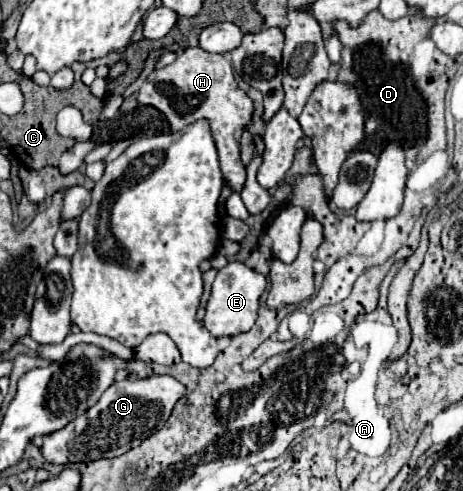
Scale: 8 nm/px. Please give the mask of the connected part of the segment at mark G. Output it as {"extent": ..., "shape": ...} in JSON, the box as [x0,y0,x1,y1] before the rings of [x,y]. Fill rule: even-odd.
{"extent":[41,375,185,465],"shape":[[[151,375],[145,379],[125,377],[121,381],[115,381],[89,411],[75,417],[71,423],[67,423],[67,427],[45,435],[41,453],[49,463],[55,465],[89,463],[103,457],[119,457],[159,431],[169,419],[173,405],[183,395],[185,385],[181,385],[171,375]]]}

